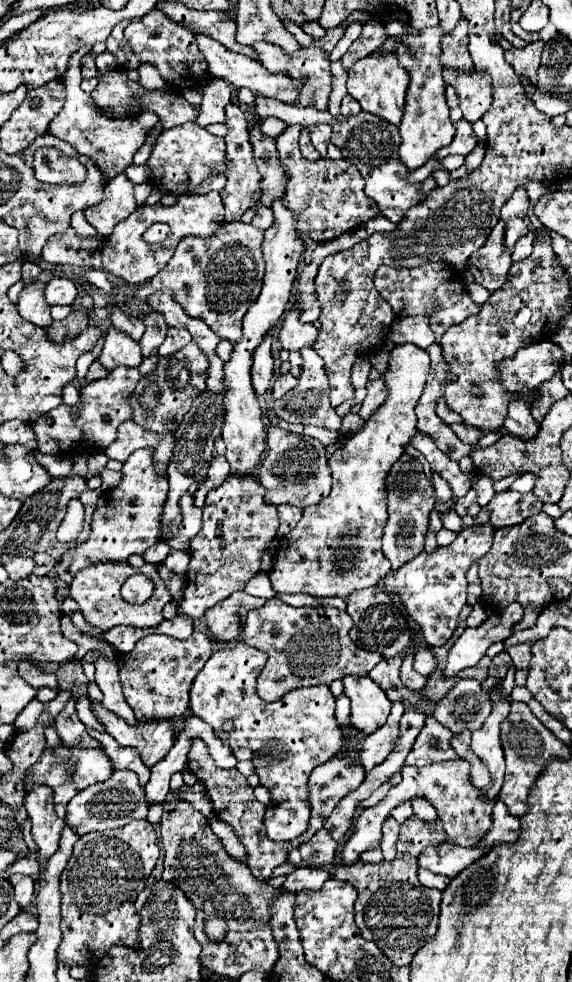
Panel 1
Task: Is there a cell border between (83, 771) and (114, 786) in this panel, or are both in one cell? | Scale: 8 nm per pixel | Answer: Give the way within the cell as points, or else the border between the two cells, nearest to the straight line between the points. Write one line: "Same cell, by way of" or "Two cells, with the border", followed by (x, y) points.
Two cells, with the border (65, 819), (66, 808), (71, 799), (74, 799), (75, 795), (84, 791), (87, 787), (106, 781), (111, 777), (114, 770)

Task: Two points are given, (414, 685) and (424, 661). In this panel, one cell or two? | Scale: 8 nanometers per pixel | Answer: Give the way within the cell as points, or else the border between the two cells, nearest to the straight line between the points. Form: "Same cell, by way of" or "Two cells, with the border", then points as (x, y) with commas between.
Two cells, with the border (415, 650), (413, 667), (415, 668), (415, 671), (417, 671), (417, 673), (420, 673), (421, 675), (428, 677), (429, 679)

